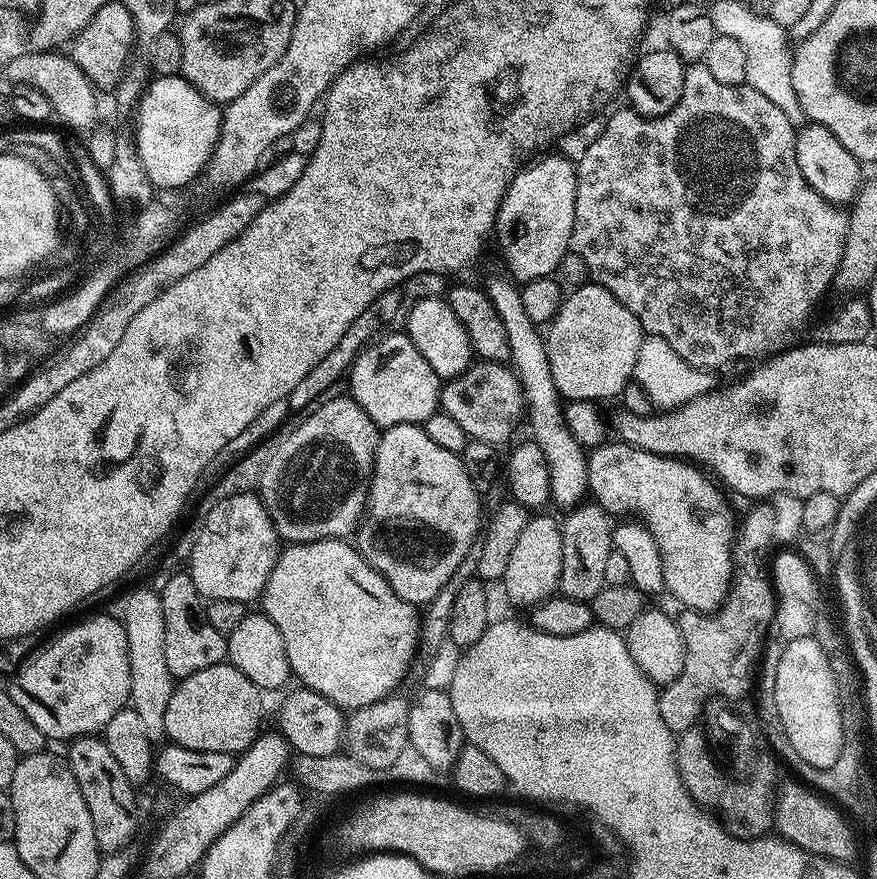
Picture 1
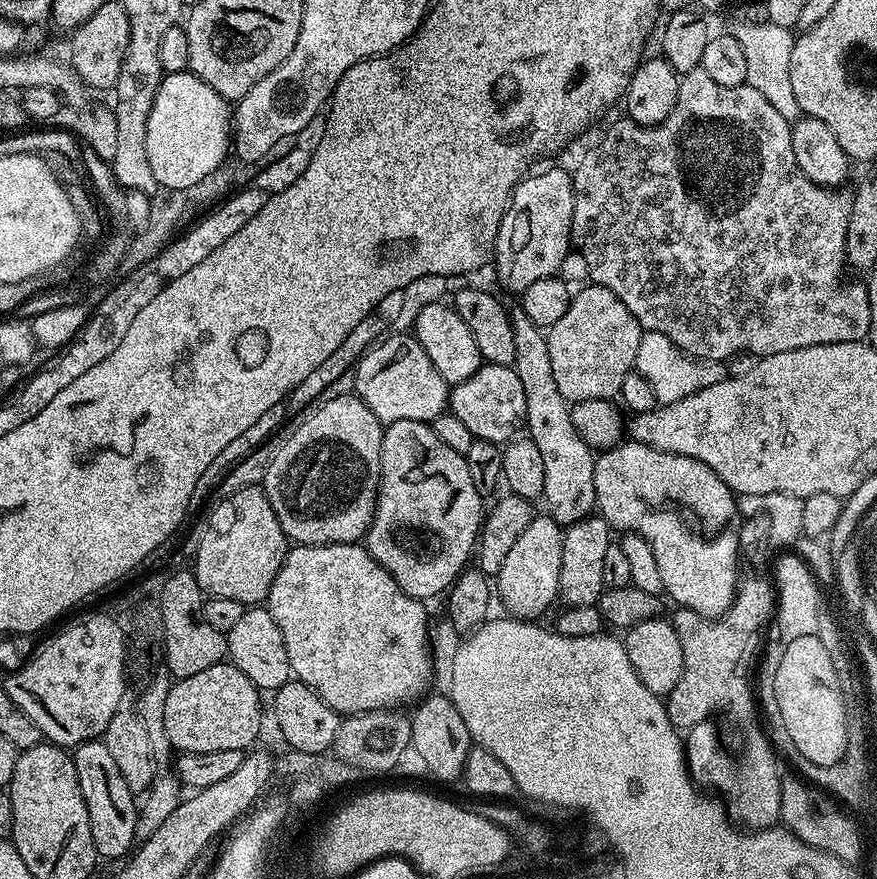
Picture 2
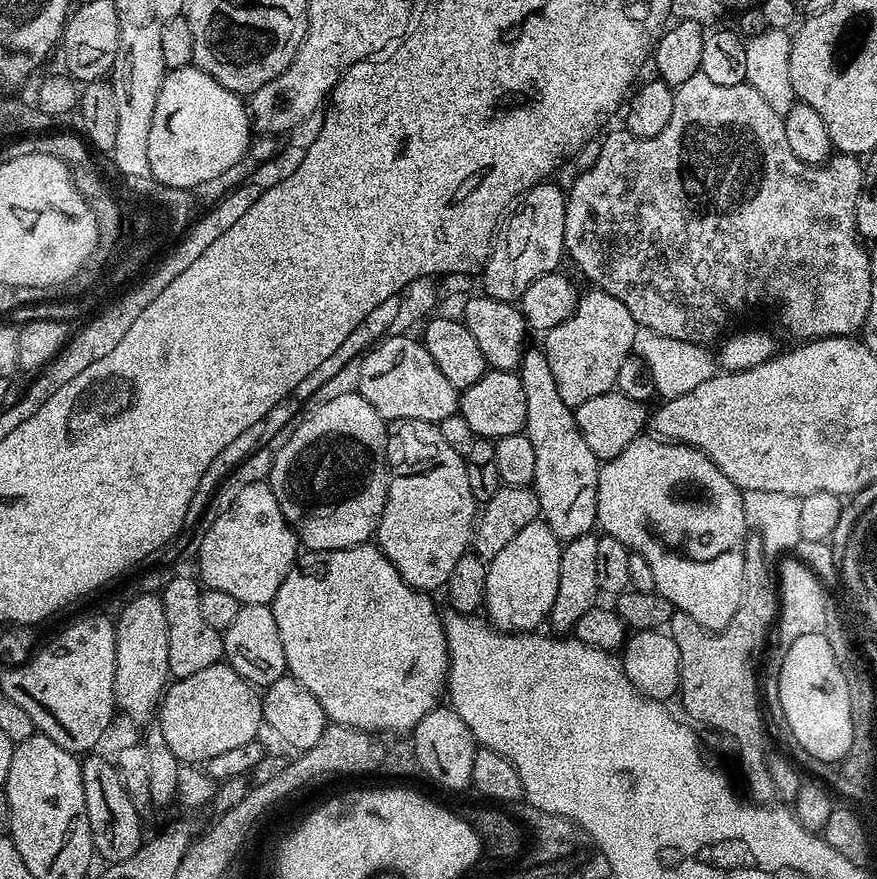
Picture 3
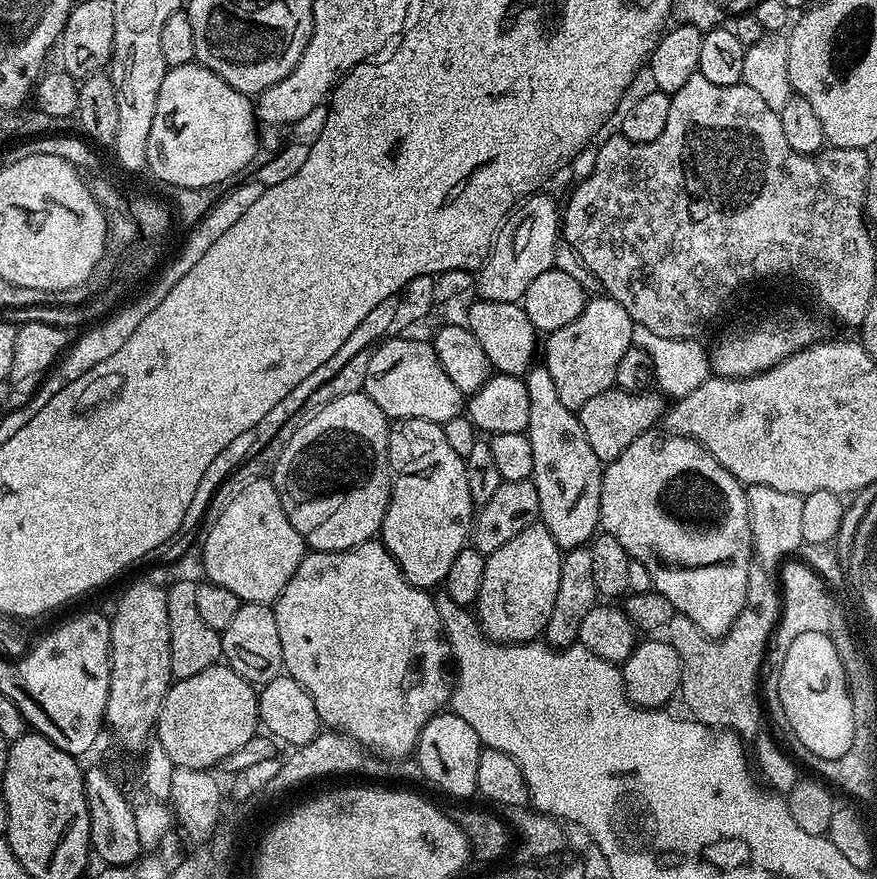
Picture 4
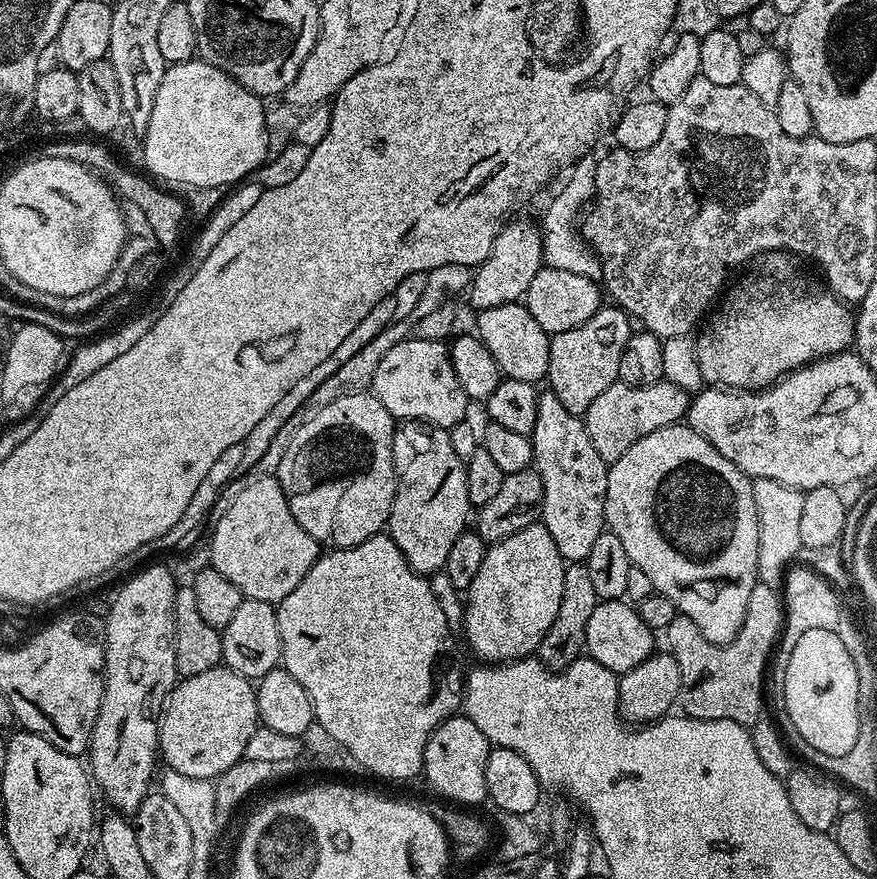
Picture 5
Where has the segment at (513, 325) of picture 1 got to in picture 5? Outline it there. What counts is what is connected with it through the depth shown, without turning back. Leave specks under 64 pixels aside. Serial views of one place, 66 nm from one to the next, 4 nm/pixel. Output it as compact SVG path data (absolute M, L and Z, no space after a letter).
M551 390L541 391L539 397L538 422L534 424L530 439L534 470L542 478L544 487L542 523L546 530L550 530L550 538L554 538L554 546L558 546L558 554L562 554L565 562L584 562L587 561L594 542L598 542L600 533L606 528L604 503L610 465L604 461L602 454L598 454L598 450L594 450L594 442L590 442L590 434L586 434L586 426L581 417L570 414L570 410L566 410L566 406L558 402Z

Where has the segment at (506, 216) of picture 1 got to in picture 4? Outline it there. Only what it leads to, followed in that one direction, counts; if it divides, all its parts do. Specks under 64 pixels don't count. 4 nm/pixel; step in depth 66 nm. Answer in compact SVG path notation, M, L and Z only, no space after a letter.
M533 194L527 197L527 199L525 199L523 203L521 203L519 207L517 207L515 211L513 211L511 215L509 215L507 219L505 219L504 223L500 225L500 230L499 232L497 232L496 238L492 242L492 247L488 253L488 258L487 260L485 260L483 268L479 269L478 272L478 292L480 288L479 295L483 297L483 299L505 300L506 302L510 302L511 304L523 301L526 290L530 290L530 282L534 282L534 278L538 278L538 274L546 274L551 268L554 267L556 262L556 253L558 251L558 237L562 232L562 216L558 211L558 204L556 208L555 202L552 201L550 197L544 195L545 194Z

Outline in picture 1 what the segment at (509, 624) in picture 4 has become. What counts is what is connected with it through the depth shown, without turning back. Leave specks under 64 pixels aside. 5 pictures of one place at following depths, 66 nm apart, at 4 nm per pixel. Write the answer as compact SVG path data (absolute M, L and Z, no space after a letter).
M544 514L533 515L526 522L518 543L514 545L514 554L510 554L510 566L506 566L502 581L509 598L527 606L535 606L553 595L560 587L562 574L561 521L552 516L540 515Z

